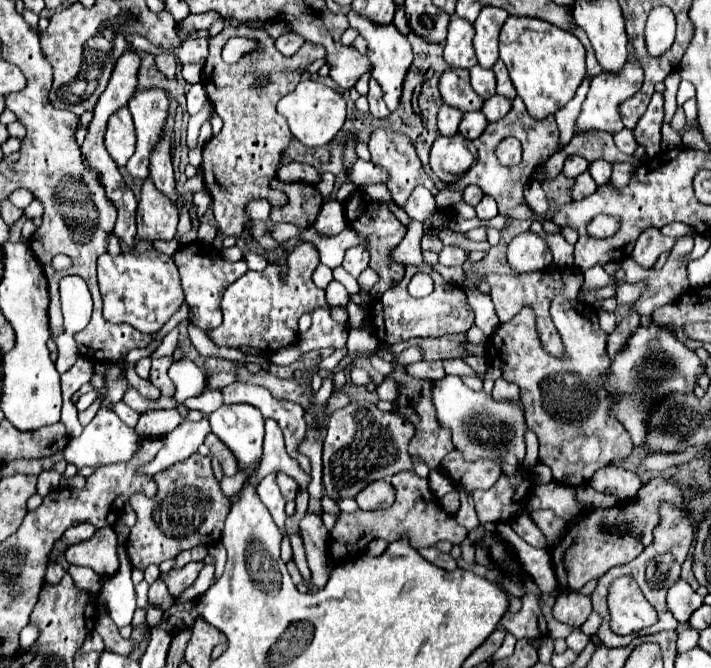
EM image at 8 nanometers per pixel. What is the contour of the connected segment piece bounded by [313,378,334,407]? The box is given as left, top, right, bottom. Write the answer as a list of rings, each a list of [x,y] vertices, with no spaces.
[[[324,378],[321,388],[314,395],[314,405],[321,407],[326,404],[332,394],[333,388],[332,378]]]

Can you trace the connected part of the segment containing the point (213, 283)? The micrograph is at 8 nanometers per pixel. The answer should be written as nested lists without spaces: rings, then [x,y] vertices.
[[[192,242],[182,246],[176,254],[174,254],[174,262],[180,270],[180,280],[182,280],[182,288],[186,294],[186,302],[190,306],[190,322],[194,326],[198,326],[200,330],[208,330],[208,328],[216,328],[222,322],[222,308],[220,308],[220,300],[224,290],[238,280],[246,270],[248,264],[246,260],[238,260],[238,262],[226,262],[224,258],[220,258],[220,252],[204,242]]]

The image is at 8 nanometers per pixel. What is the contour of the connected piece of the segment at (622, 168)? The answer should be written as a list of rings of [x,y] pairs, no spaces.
[[[614,164],[612,166],[612,186],[614,188],[622,188],[622,186],[626,186],[628,184],[628,180],[630,180],[630,176],[632,176],[632,166],[630,164]]]

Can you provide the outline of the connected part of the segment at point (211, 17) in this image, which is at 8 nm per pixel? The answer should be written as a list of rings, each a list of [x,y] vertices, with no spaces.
[[[206,12],[206,14],[200,14],[200,16],[190,14],[188,18],[184,18],[184,20],[176,26],[176,30],[178,30],[178,34],[190,34],[192,32],[207,30],[208,26],[210,26],[212,22],[216,22],[216,20],[220,20],[220,16],[218,16],[216,12]]]

